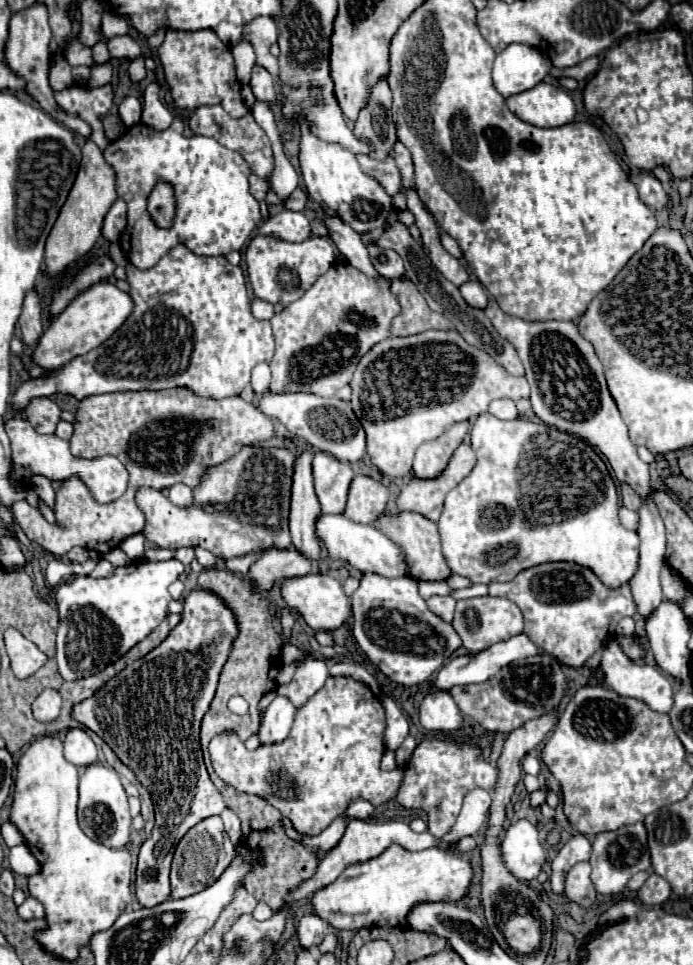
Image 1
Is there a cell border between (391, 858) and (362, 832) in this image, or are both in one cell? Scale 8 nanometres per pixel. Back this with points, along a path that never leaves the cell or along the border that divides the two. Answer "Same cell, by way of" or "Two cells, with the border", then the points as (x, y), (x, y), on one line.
Two cells, with the border (335, 881), (349, 866), (362, 864), (377, 858), (377, 856), (381, 856), (393, 844), (401, 845), (401, 848), (408, 851), (421, 851), (438, 845)

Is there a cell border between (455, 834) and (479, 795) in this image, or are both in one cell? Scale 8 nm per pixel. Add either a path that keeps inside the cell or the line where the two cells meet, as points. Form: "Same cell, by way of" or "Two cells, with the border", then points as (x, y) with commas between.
Same cell, by way of (474, 815)

